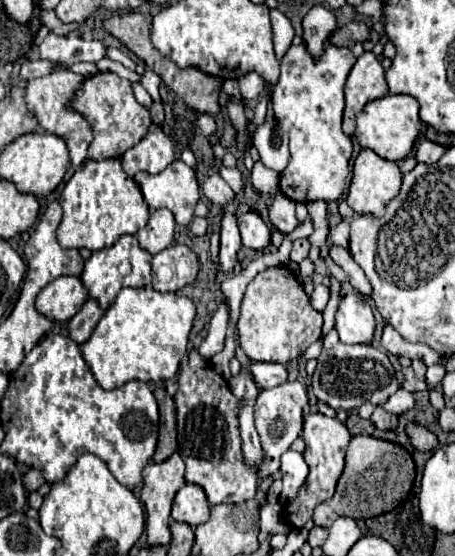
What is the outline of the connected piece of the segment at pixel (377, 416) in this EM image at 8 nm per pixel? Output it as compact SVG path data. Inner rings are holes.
M375 407L373 415L371 415L371 423L377 429L395 429L397 427L397 417L387 413L383 407Z

